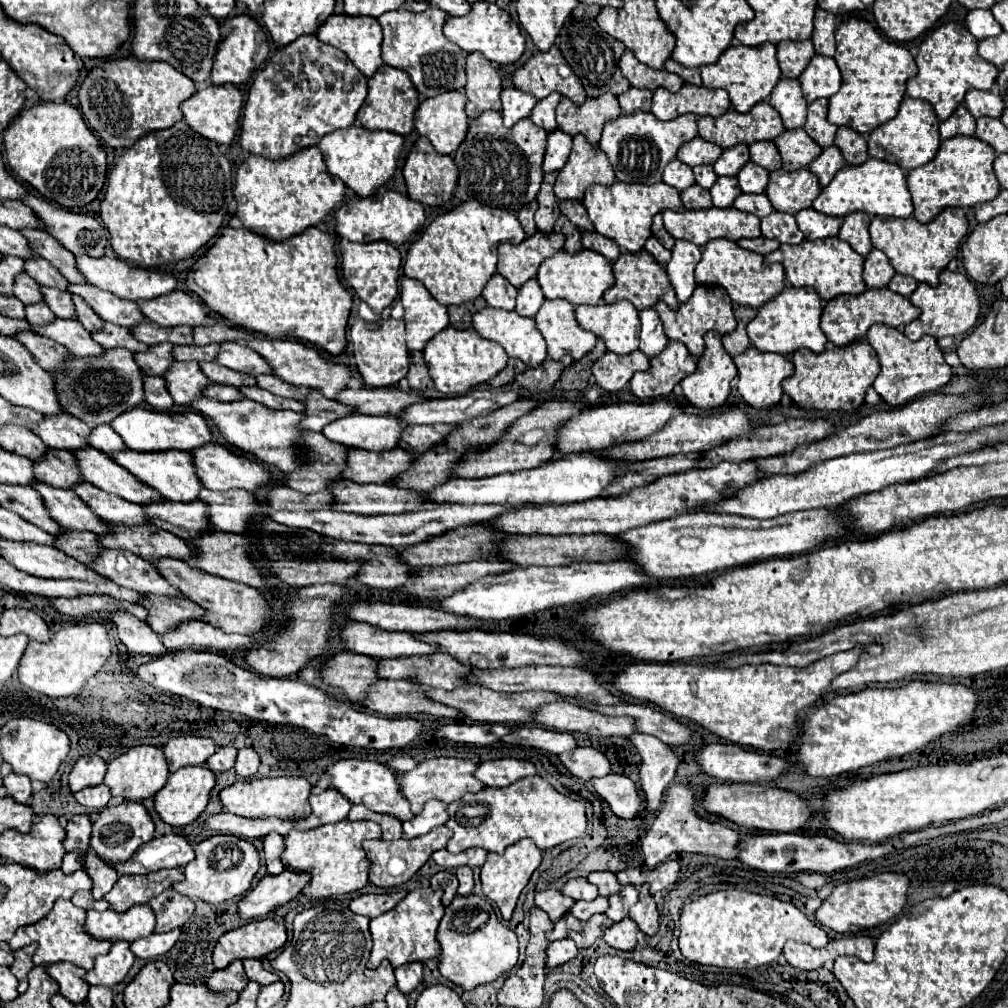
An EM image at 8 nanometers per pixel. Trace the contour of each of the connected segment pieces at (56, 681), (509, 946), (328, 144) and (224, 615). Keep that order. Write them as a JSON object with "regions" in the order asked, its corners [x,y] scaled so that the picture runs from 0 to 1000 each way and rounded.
{"regions":[[[[85,617],[85,619],[73,619],[58,625],[50,637],[28,637],[28,643],[24,645],[24,651],[18,661],[18,673],[24,681],[46,688],[50,692],[60,690],[73,690],[81,685],[85,675],[93,671],[103,657],[109,651],[109,635],[103,619],[99,617]]],[[[448,865],[431,867],[427,877],[431,883],[440,885],[438,889],[440,899],[448,895],[442,901],[442,907],[435,921],[435,935],[438,940],[438,946],[435,950],[435,962],[442,972],[450,974],[460,982],[470,982],[478,976],[490,974],[494,968],[498,968],[500,964],[508,962],[514,956],[514,931],[504,919],[500,919],[494,913],[486,895],[474,891],[472,887],[466,887],[462,891],[452,889],[454,873]]],[[[357,125],[333,129],[325,135],[321,135],[315,143],[315,147],[321,155],[321,161],[325,165],[325,171],[329,175],[335,175],[357,196],[371,194],[373,188],[377,185],[381,185],[391,175],[399,145],[401,145],[399,135],[391,135],[389,131],[363,129],[363,127],[357,127]]],[[[159,556],[159,560],[153,560],[153,563],[171,581],[175,581],[183,593],[190,595],[192,599],[196,599],[198,603],[204,605],[204,609],[198,613],[200,617],[214,619],[216,623],[220,623],[226,629],[246,629],[246,631],[254,631],[254,633],[258,633],[262,629],[262,621],[264,621],[264,615],[268,613],[268,605],[266,605],[264,595],[258,591],[258,587],[254,583],[210,571],[202,565],[188,563],[181,556]]]]}

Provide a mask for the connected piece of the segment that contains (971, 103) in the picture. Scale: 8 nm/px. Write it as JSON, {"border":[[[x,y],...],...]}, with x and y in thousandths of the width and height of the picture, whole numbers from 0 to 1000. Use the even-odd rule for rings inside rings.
{"border":[[[962,89],[958,93],[956,105],[966,117],[972,115],[982,115],[982,117],[992,117],[996,111],[996,101],[988,91],[974,91],[974,89]]]}

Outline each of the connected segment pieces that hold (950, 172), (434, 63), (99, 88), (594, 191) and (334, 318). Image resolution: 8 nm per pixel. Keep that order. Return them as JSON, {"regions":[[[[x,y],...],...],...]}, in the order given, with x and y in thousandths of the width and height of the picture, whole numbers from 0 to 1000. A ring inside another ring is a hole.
{"regions":[[[[946,135],[946,139],[937,139],[927,159],[901,171],[901,188],[907,200],[907,216],[915,222],[921,222],[937,206],[964,206],[986,198],[992,190],[992,183],[984,169],[986,157],[988,149],[970,137]]],[[[395,8],[385,14],[379,14],[375,22],[381,32],[381,42],[379,42],[381,63],[403,69],[419,99],[435,95],[437,91],[460,87],[462,83],[460,65],[464,54],[438,34],[438,26],[442,22],[440,12],[437,12],[435,8],[425,8],[413,14],[403,8]]],[[[135,58],[101,60],[77,87],[79,107],[89,129],[111,147],[129,147],[147,131],[165,129],[181,119],[179,103],[194,91],[194,83],[167,62],[139,62]]],[[[609,181],[605,187],[585,185],[579,194],[579,204],[593,232],[609,238],[617,250],[631,252],[639,248],[639,240],[647,234],[647,216],[659,208],[675,208],[677,198],[675,190],[671,190],[671,187],[659,181],[651,181],[647,185]]],[[[222,226],[206,250],[192,260],[187,270],[185,284],[200,296],[200,300],[214,312],[228,317],[232,323],[242,323],[248,329],[258,329],[266,335],[294,335],[308,339],[321,349],[335,353],[343,345],[343,323],[349,306],[349,292],[339,284],[333,270],[331,236],[315,226],[306,226],[282,240],[270,242],[262,234],[246,230],[244,226]]]]}

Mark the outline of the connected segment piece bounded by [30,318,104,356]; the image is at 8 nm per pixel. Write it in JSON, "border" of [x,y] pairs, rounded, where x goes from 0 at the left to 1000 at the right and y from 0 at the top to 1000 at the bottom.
{"border":[[[56,315],[52,321],[44,321],[44,323],[30,321],[30,325],[36,331],[52,335],[54,339],[62,341],[67,349],[75,353],[97,353],[99,349],[103,349],[103,345],[91,337],[89,329],[83,327],[83,323],[77,317]]]}

